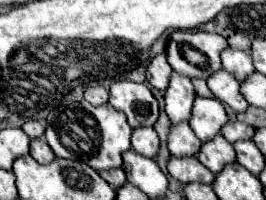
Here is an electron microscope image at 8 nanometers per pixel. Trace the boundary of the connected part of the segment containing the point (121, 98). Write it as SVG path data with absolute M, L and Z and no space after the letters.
M116 81L110 85L108 103L128 117L130 127L154 125L158 119L158 101L150 89L134 81Z

